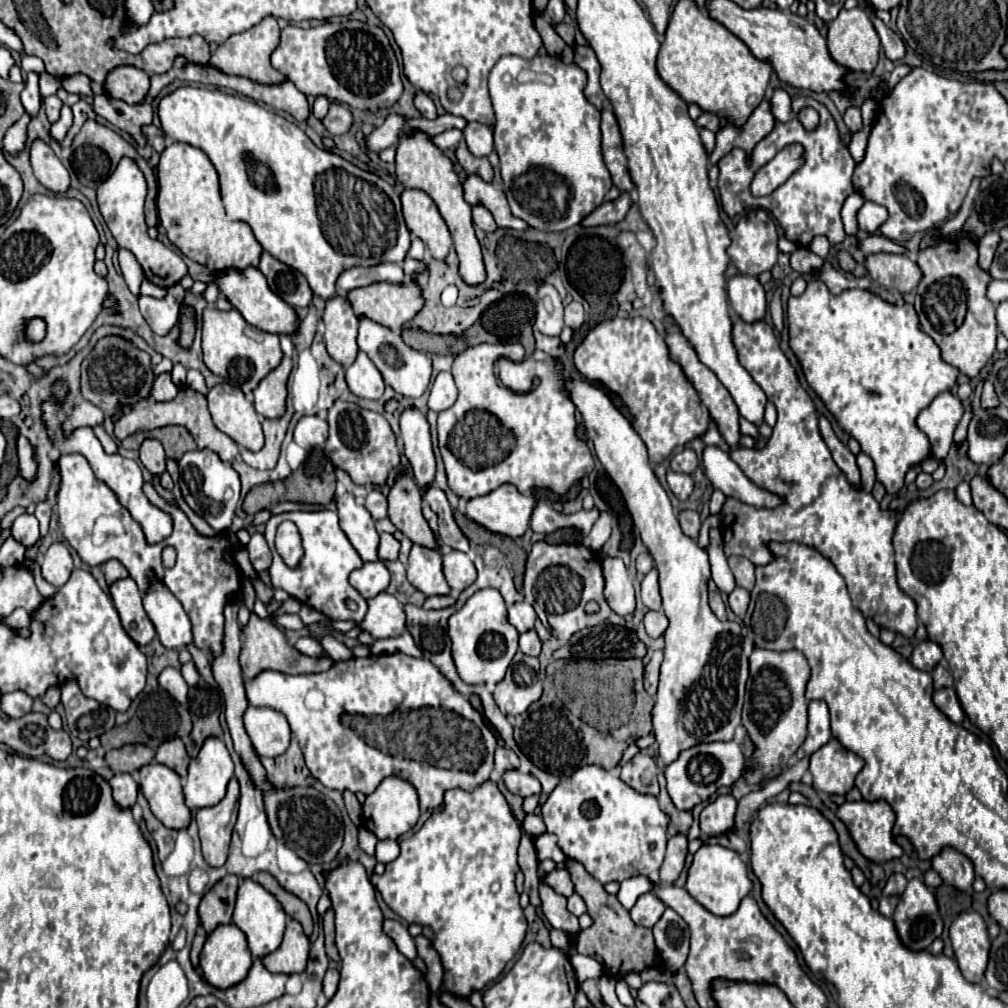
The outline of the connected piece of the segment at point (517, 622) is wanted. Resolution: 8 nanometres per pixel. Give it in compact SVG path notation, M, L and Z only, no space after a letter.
M527 601L513 603L507 609L509 609L509 623L515 625L515 629L519 633L525 633L525 631L533 629L533 623L537 619L537 613L535 613L535 609Z

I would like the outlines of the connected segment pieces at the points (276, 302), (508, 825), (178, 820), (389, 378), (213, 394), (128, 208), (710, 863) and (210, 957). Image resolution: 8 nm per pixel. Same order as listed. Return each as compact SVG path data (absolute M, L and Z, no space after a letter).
M243 269L241 273L219 273L217 285L221 293L233 303L233 307L249 321L253 327L265 331L265 333L277 333L277 335L293 335L299 327L297 313L291 305L287 305L281 297L277 297L269 287L267 279L259 269Z
M489 779L485 781L483 785L475 787L473 791L465 791L465 789L449 789L449 793L445 793L445 801L443 801L443 807L439 813L433 813L425 823L423 827L413 833L409 839L401 839L401 853L395 861L387 863L385 865L385 873L383 875L377 875L373 873L371 875L371 883L373 887L381 893L383 901L399 915L403 917L409 925L411 923L419 923L419 925L427 925L433 929L435 933L435 949L441 957L441 963L443 963L443 987L455 995L455 997L469 997L473 989L483 989L487 983L491 983L493 979L499 977L499 973L503 971L503 967L507 965L507 961L511 961L517 953L517 949L521 947L523 943L523 937L525 937L525 931L527 931L527 921L523 917L523 909L519 905L519 893L515 891L515 873L519 871L519 865L517 865L517 847L519 847L519 839L521 839L521 829L517 825L517 821L513 821L511 817L511 811L509 811L509 805L507 805L507 799L503 797L503 793L497 789L497 785Z
M151 761L139 769L141 791L153 811L153 815L169 829L185 829L191 821L191 811L183 801L179 775Z
M359 317L357 345L359 345L361 351L365 351L369 355L369 359L381 371L385 383L389 383L397 393L401 393L405 397L421 397L425 393L425 389L429 387L431 357L407 347L403 343L401 335L393 333L389 327L383 327L383 325L367 319L367 317Z
M219 383L207 393L209 413L219 431L229 435L237 445L259 451L263 447L263 429L253 403L241 393L241 389Z
M123 157L119 161L115 173L97 189L99 211L107 223L113 239L117 241L117 245L123 249L129 249L137 257L139 265L145 271L145 277L151 283L167 289L167 287L179 283L187 275L187 265L175 251L171 251L169 247L165 247L159 241L151 241L151 237L147 235L147 225L145 225L145 217L143 217L145 197L147 197L147 181L143 177L143 171L129 157Z
M703 845L695 853L693 863L687 871L687 885L685 885L685 889L697 903L701 903L713 915L721 915L721 917L735 913L741 899L751 891L751 887L753 881L747 875L745 861L741 861L737 851L731 851L721 845Z
M219 925L205 941L201 951L201 969L209 985L229 989L245 979L251 967L251 953L245 933L233 925Z

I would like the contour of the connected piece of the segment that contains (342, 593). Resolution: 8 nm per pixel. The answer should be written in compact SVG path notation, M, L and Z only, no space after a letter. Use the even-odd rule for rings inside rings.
M325 509L325 511L313 511L313 513L297 511L297 513L273 515L267 521L265 539L267 539L267 543L269 543L271 551L273 551L273 565L269 569L269 575L271 575L271 581L273 581L275 589L277 587L285 589L289 595L293 595L295 599L299 599L301 603L307 603L309 607L313 607L313 609L317 609L317 611L333 617L333 619L339 619L339 621L351 619L355 623L363 621L365 609L367 609L367 601L347 581L349 573L353 569L359 569L363 565L363 559L353 549L353 545L349 543L347 535L341 531L339 517L337 517L335 511L327 511ZM281 521L293 521L299 527L299 533L301 533L301 539L303 539L303 547L305 547L305 555L303 555L303 559L301 559L301 563L299 563L297 569L287 567L285 561L275 551L273 539L275 539L275 531L277 531L277 527L279 527ZM345 599L353 599L359 605L359 609L357 611L349 611L345 607Z

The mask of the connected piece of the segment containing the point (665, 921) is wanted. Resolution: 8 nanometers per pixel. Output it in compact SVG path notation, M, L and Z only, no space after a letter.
M665 909L661 919L653 927L655 945L671 971L683 967L689 953L689 927L687 923L673 911Z

